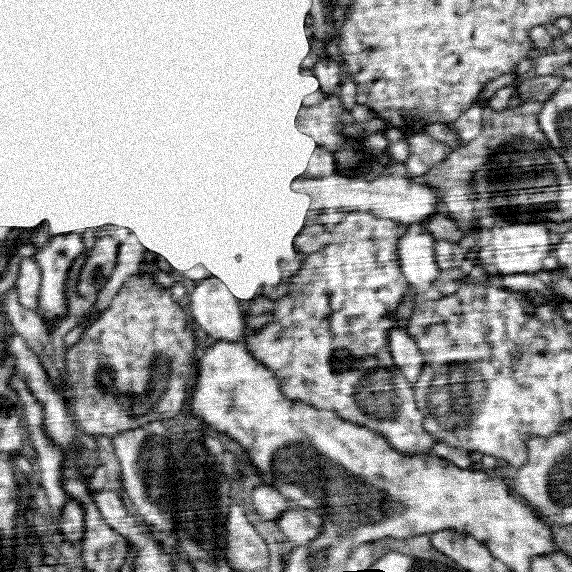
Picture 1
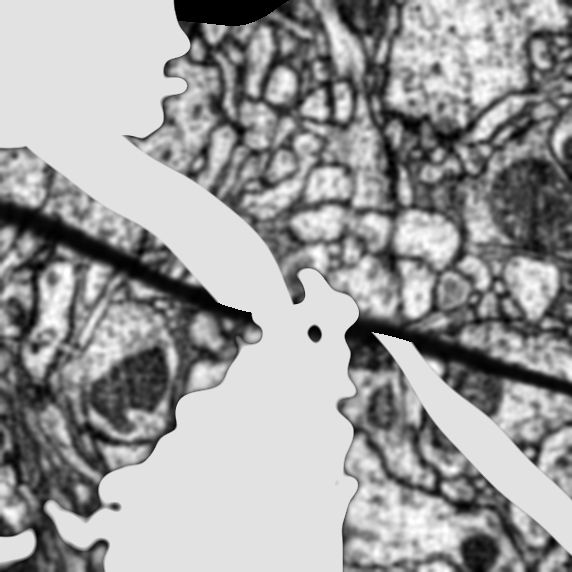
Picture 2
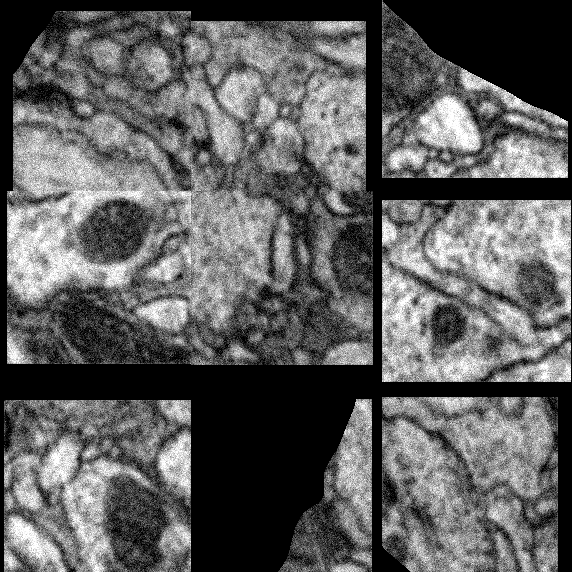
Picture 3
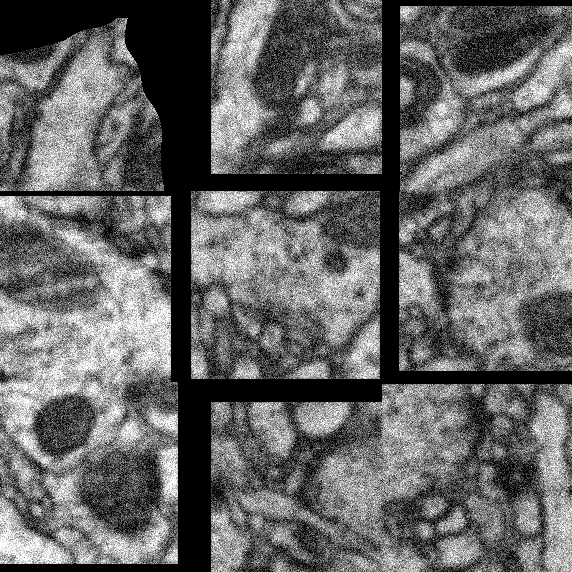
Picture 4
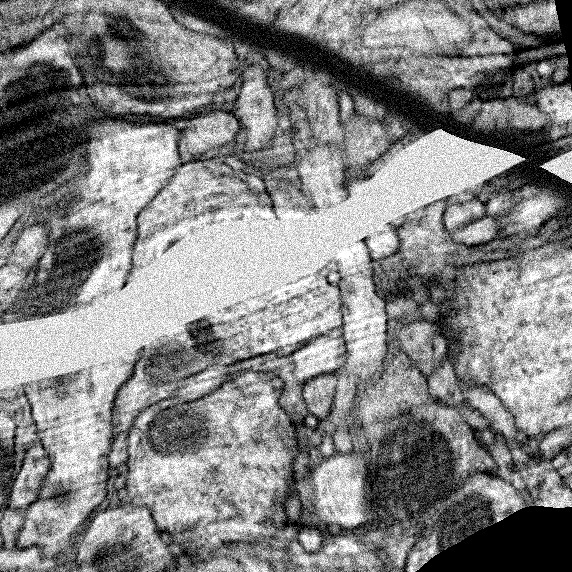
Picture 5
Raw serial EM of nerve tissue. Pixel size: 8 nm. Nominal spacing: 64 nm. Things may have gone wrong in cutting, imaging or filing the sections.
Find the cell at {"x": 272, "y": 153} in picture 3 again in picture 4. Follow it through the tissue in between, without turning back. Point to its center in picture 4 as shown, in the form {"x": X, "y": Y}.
{"x": 216, "y": 298}

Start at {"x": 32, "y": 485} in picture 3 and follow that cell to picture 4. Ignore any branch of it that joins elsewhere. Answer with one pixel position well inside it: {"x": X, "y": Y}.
{"x": 303, "y": 543}

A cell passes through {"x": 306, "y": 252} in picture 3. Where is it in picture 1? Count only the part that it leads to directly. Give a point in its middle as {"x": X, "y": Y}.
{"x": 499, "y": 102}

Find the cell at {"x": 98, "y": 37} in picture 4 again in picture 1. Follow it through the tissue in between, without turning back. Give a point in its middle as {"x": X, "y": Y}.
{"x": 364, "y": 491}

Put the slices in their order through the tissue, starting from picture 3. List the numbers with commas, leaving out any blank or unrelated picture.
3, 2, 5, 1, 4

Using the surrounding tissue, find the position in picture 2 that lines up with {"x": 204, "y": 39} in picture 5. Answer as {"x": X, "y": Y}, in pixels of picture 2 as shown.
{"x": 100, "y": 328}

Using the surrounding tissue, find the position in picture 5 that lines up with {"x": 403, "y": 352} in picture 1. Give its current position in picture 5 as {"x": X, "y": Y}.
{"x": 215, "y": 373}

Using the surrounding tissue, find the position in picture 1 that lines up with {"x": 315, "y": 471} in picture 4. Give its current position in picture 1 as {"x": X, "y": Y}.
{"x": 159, "y": 295}

